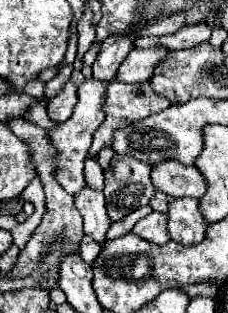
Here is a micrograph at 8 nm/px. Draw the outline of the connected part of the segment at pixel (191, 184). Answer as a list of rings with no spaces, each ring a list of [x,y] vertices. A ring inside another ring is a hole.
[[[176,160],[154,164],[150,178],[154,188],[168,194],[170,198],[182,198],[182,196],[200,198],[202,190],[206,190],[202,182],[202,174],[198,174],[198,168],[184,166]]]

